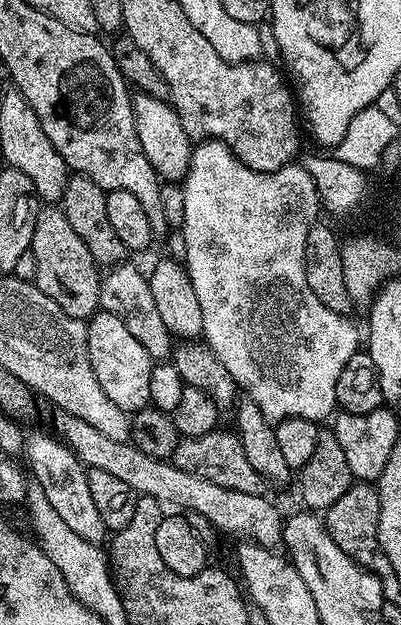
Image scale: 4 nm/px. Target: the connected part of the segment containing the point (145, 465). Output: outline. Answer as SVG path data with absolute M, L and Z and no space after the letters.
M56 411L54 435L62 440L74 452L75 457L87 468L105 470L114 474L121 482L126 482L139 496L151 496L164 505L176 504L179 510L196 511L205 514L225 537L239 536L255 541L256 544L279 546L283 544L284 517L270 504L267 496L257 494L241 494L237 490L229 490L225 486L217 486L205 478L197 478L197 474L185 474L185 470L177 470L177 466L165 460L149 458L149 454L141 454L137 446L122 440L113 442L113 438L105 438L101 430L93 430L89 422L81 422L81 418L73 418L73 414Z

